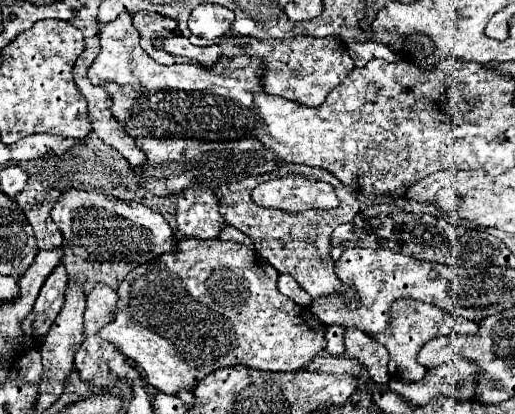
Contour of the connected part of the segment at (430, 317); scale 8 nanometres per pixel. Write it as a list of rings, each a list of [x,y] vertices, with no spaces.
[[[399,299],[395,301],[395,305],[391,305],[391,325],[387,327],[387,333],[381,335],[381,341],[385,345],[385,349],[389,351],[389,373],[395,379],[405,379],[405,381],[421,381],[421,377],[425,375],[425,367],[419,365],[417,361],[417,353],[423,347],[423,343],[435,339],[435,337],[443,337],[449,333],[477,333],[479,327],[473,321],[467,319],[459,319],[439,307],[427,305],[427,303],[419,303],[415,299]]]

